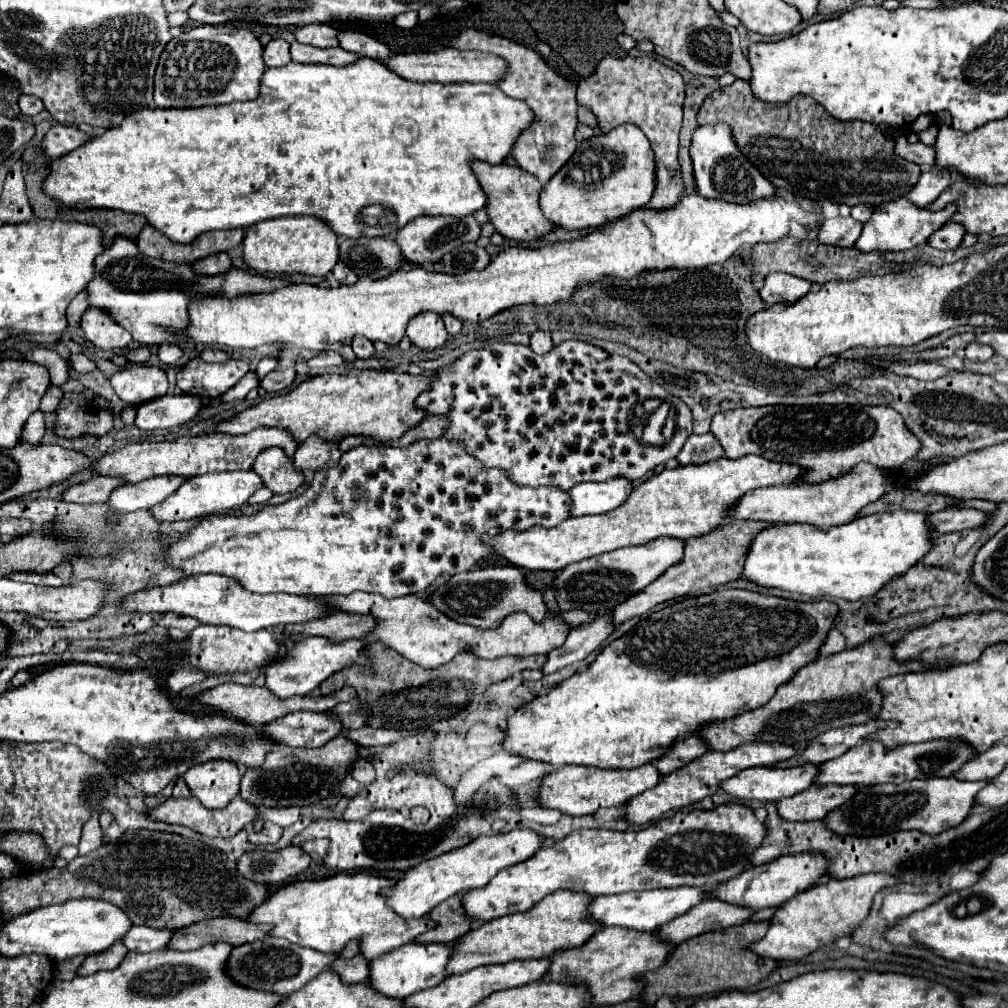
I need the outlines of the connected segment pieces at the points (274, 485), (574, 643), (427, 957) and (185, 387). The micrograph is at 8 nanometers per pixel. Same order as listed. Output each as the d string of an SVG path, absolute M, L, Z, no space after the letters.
M270 447L262 451L252 469L274 493L292 493L304 483L304 473L294 469L294 459L288 457L282 447Z
M612 613L600 615L592 625L572 629L566 643L548 653L548 663L542 667L542 673L548 675L566 665L586 659L594 649L598 649L614 633L614 629L616 625L612 621Z
M408 943L392 953L386 953L384 957L370 961L370 969L372 969L370 983L380 993L388 997L398 997L398 999L404 999L424 989L432 989L448 977L446 967L452 953L454 953L454 947L444 945L444 943Z
M192 359L178 371L178 387L188 395L216 399L232 389L248 371L250 365L240 359L228 359L226 363L204 363Z

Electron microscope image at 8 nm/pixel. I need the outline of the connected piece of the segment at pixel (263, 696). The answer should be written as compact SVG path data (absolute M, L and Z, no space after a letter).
M224 683L218 685L202 695L198 695L198 699L206 705L212 705L216 709L220 709L222 713L228 713L236 719L244 719L248 723L254 725L266 725L268 721L274 721L276 717L284 717L288 713L296 713L296 711L326 711L326 709L334 709L338 703L342 701L352 701L356 699L356 689L352 687L342 687L340 691L328 695L328 697L310 697L310 695L296 695L296 697L288 697L288 699L280 699L276 697L272 691L268 691L268 687L256 687L256 685L238 685L238 683Z

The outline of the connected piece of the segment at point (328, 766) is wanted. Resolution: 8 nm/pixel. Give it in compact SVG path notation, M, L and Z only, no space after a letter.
M338 735L318 749L284 749L278 747L272 751L264 765L256 771L246 771L240 785L240 797L252 805L262 807L308 807L316 805L322 799L328 799L330 793L340 791L340 785L348 777L348 771L358 759L366 759L360 753L360 745L352 739Z

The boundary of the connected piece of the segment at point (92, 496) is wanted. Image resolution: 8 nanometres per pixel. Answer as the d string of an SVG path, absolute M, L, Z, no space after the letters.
M94 477L86 483L74 485L64 493L64 501L88 505L88 503L106 503L110 493L118 487L122 487L126 481L120 481L118 477Z

